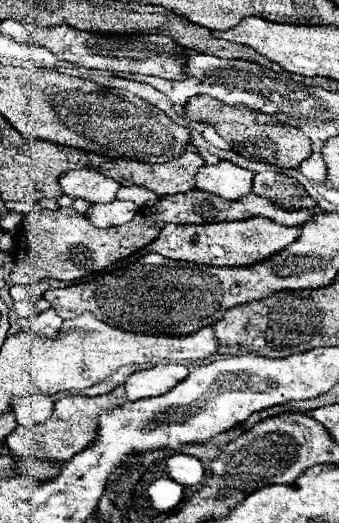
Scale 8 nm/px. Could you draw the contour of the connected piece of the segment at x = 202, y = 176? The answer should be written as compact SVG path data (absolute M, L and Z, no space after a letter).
M219 161L217 165L203 165L195 175L195 187L223 199L235 201L251 193L253 173L237 167L231 161Z

